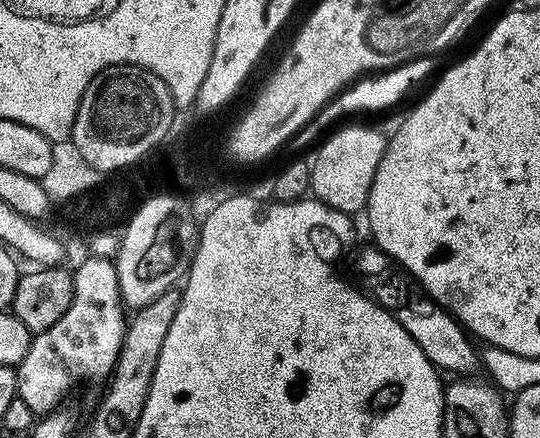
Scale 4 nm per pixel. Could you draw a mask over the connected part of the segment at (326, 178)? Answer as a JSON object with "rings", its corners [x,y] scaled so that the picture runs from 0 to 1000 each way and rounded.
{"rings":[[[643,285],[637,295],[622,292],[613,315],[585,345],[583,358],[576,368],[576,441],[581,443],[589,457],[596,459],[600,468],[606,468],[611,477],[620,477],[630,491],[643,491],[643,486],[665,486],[670,489],[680,475],[680,457],[683,454],[683,436],[691,427],[691,400],[698,400],[698,381],[706,372],[709,361],[709,347],[717,342],[719,315],[715,311],[707,313],[694,295],[685,295],[680,285]]]}

